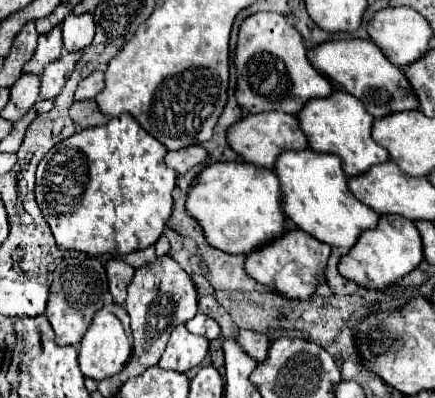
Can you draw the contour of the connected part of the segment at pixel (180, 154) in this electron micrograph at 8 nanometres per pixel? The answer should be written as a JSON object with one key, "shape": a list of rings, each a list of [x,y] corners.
{"shape":[[[195,144],[195,146],[187,146],[187,148],[183,148],[183,150],[167,152],[167,156],[165,156],[165,164],[167,164],[169,168],[173,168],[175,172],[183,174],[183,172],[191,170],[193,166],[201,164],[205,158],[207,158],[205,148],[199,146],[199,144]]]}

